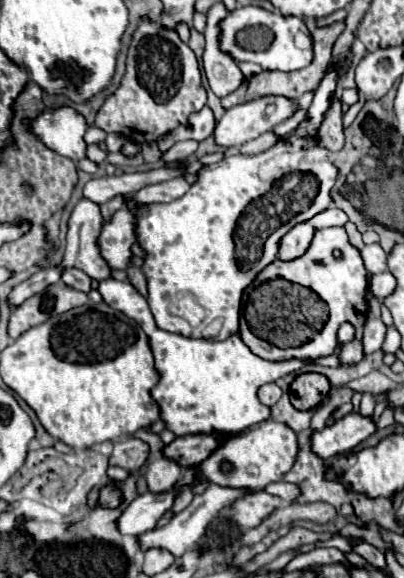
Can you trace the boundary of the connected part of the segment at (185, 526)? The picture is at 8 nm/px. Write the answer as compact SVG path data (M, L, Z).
M209 483L209 487L207 487L203 493L195 495L193 501L191 501L191 505L189 505L185 511L177 513L167 525L157 527L157 529L153 529L153 531L147 531L147 533L143 533L143 535L139 537L143 551L147 551L147 549L151 549L151 547L163 547L163 549L171 551L175 557L181 557L185 551L189 551L189 549L193 549L193 547L197 545L197 541L203 537L207 525L209 525L221 511L229 509L237 499L243 499L247 493L249 493L249 489L245 489L245 487L233 489L233 487L221 487L221 485Z

